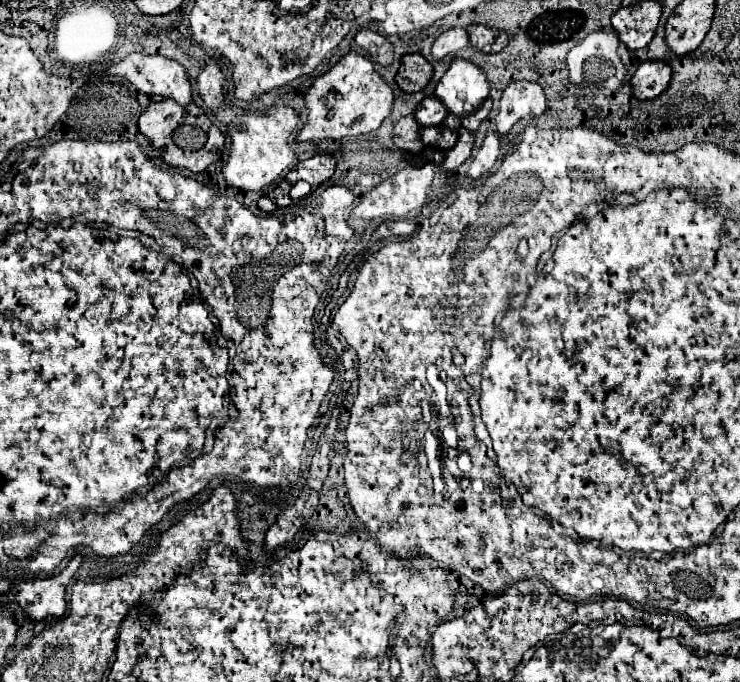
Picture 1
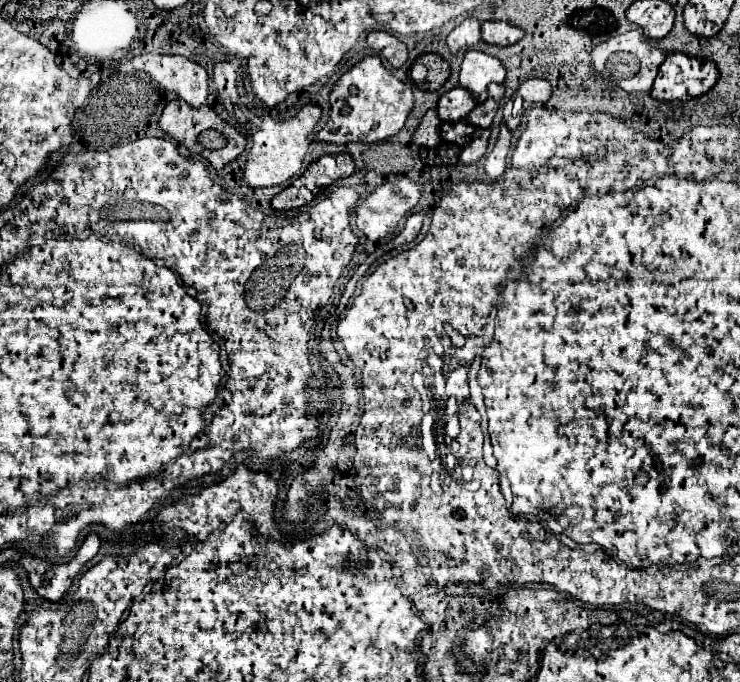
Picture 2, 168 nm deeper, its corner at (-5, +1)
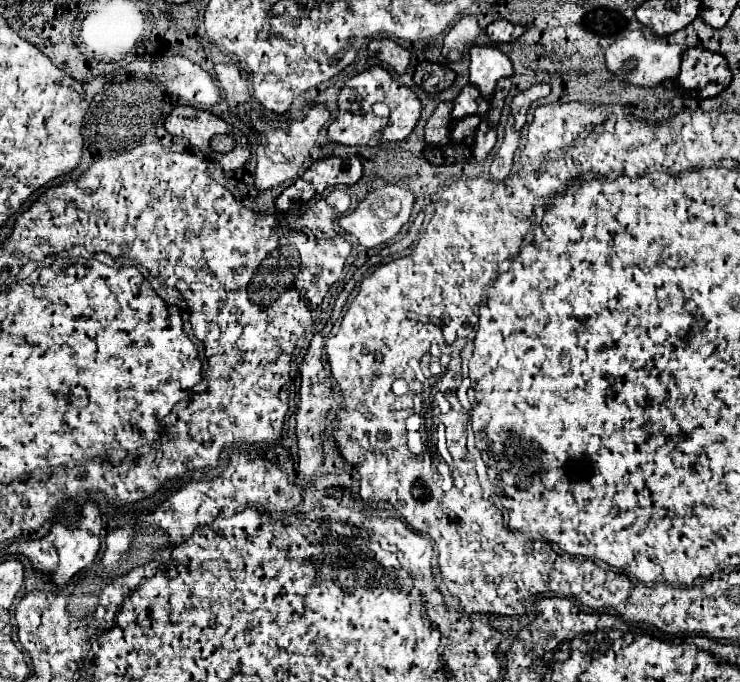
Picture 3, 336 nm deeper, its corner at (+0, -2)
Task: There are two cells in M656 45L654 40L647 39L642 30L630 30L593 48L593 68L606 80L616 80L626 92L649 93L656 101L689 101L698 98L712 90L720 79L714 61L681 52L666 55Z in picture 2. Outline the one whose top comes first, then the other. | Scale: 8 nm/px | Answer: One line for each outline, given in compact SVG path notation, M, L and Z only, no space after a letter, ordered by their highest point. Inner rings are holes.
M630 30L622 36L597 44L591 52L594 67L606 80L616 80L618 86L630 93L650 93L658 68L666 60L666 52L656 48L656 42L647 39L642 30Z
M674 52L658 68L649 94L656 101L689 101L712 90L718 79L714 61Z

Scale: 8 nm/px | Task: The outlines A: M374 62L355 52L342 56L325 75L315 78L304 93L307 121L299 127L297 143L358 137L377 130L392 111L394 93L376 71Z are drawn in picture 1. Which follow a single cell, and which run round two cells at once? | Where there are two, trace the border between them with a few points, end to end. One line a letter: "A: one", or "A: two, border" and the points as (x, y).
A: one

